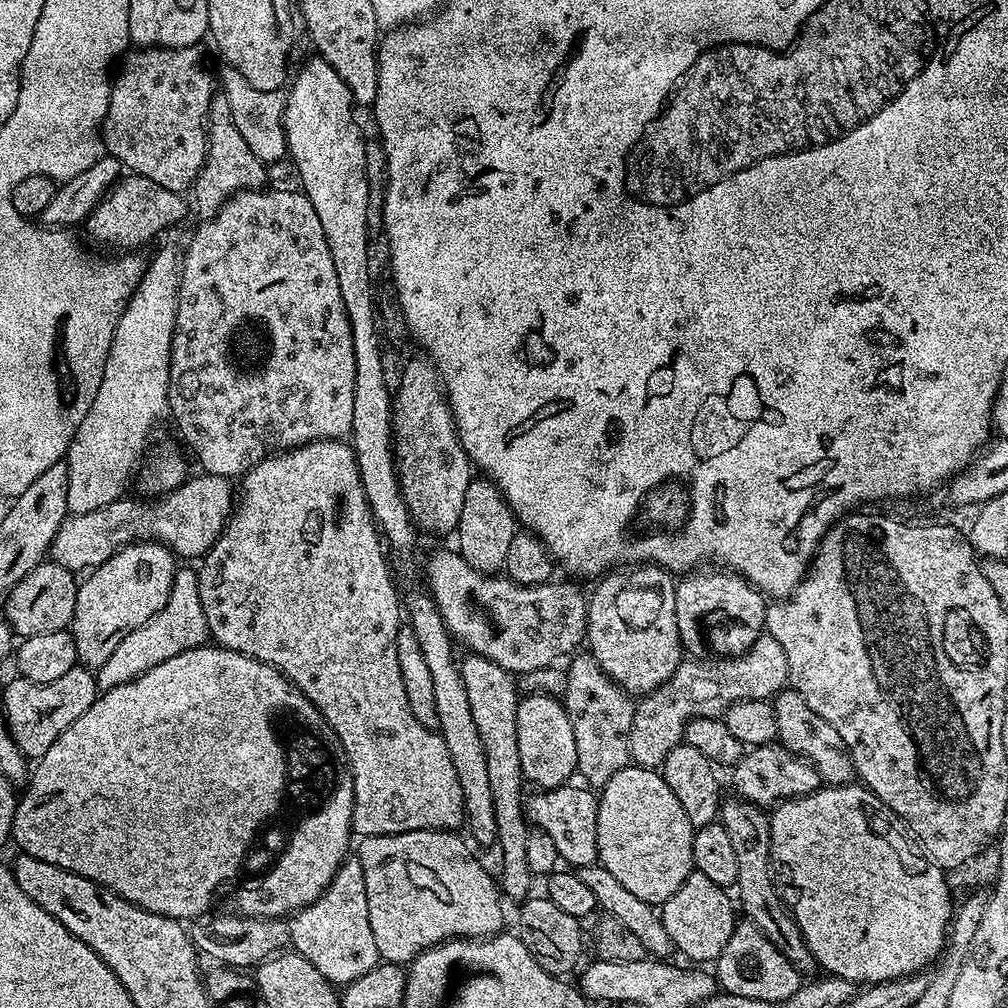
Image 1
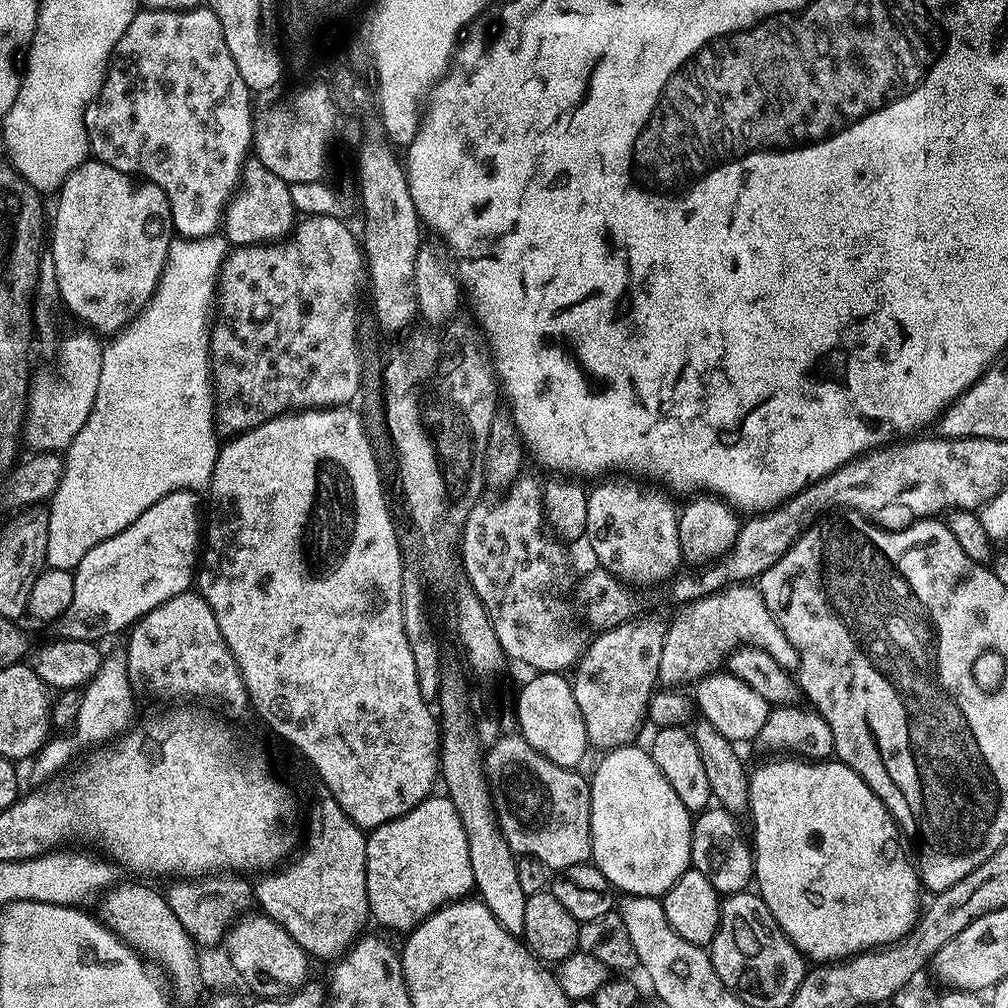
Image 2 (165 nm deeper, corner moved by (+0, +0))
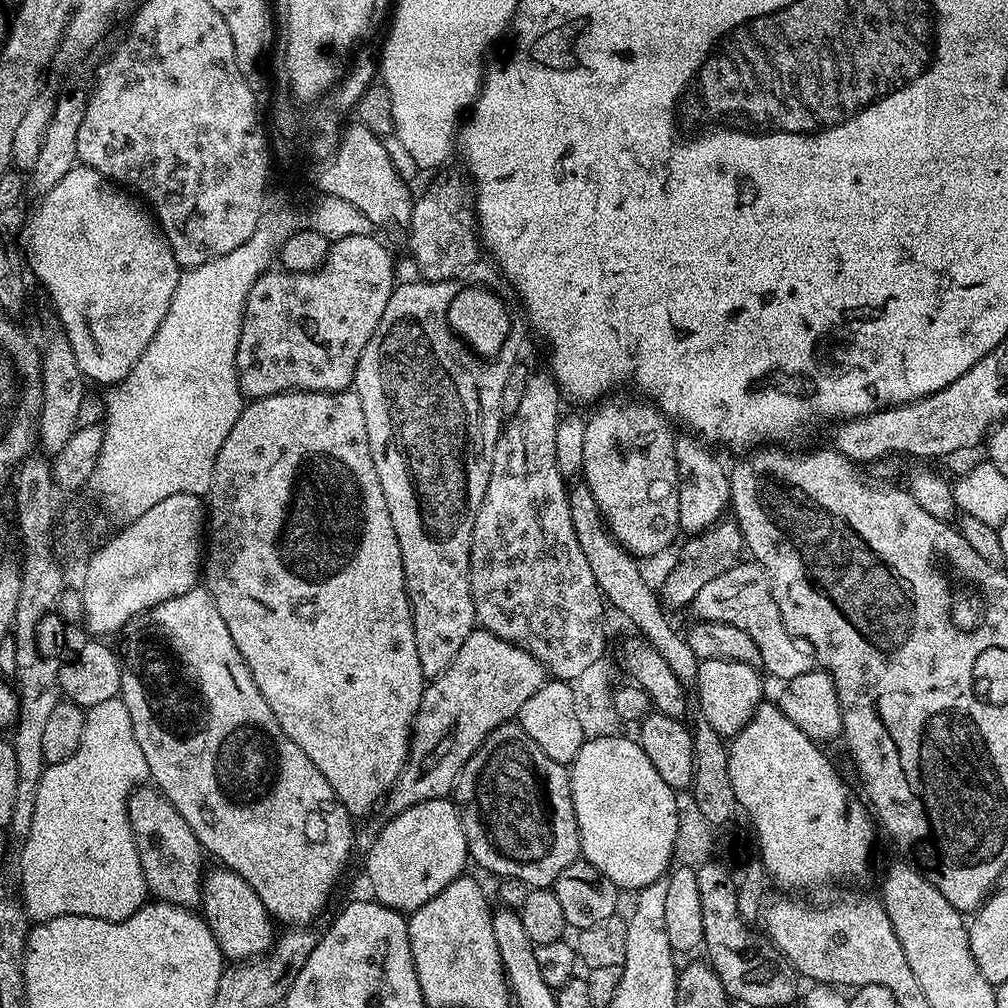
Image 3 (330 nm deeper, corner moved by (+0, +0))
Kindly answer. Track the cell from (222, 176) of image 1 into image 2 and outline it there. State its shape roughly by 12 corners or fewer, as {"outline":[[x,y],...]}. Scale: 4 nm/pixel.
{"outline":[[245,160],[224,210],[229,245],[285,239],[298,220],[286,181]]}

